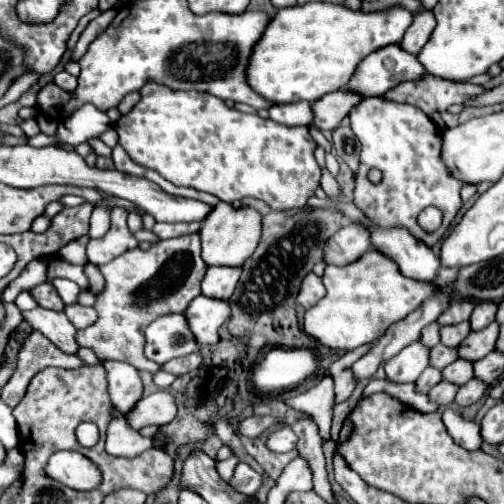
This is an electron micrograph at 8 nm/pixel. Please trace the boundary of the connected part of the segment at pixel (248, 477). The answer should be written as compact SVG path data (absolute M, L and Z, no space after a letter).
M240 462L234 470L234 476L230 480L230 486L242 494L248 494L248 496L254 496L258 492L258 488L262 486L262 474L252 470L248 464Z

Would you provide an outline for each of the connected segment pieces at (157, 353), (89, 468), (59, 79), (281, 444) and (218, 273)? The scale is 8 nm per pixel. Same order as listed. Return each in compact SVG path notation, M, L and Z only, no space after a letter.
M168 314L154 320L146 328L146 358L156 364L164 364L172 358L186 356L190 352L198 352L200 346L194 342L184 314Z
M70 450L56 452L50 458L46 472L76 490L94 490L102 482L100 468L92 464L84 454Z
M62 70L54 76L54 83L63 90L72 92L76 89L78 82L77 78L68 73L66 70Z
M284 426L276 432L272 432L266 440L268 448L272 448L274 452L290 452L290 450L296 450L296 442L298 442L298 436L292 432L290 426Z
M226 266L208 268L202 280L202 294L216 300L228 300L230 294L234 292L238 278L240 278L240 268L226 268Z

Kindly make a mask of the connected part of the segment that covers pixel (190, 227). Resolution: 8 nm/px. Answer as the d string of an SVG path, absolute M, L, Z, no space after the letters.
M156 222L152 232L164 240L164 238L176 238L176 236L186 236L186 234L194 234L200 230L198 222L190 222L190 224L166 224L166 222Z

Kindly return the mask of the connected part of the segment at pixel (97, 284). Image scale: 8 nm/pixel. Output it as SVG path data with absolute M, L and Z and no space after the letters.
M86 262L86 264L84 264L84 272L86 272L88 284L90 284L88 290L90 290L92 294L100 294L100 292L104 290L104 278L102 278L98 266L94 266L92 262Z

